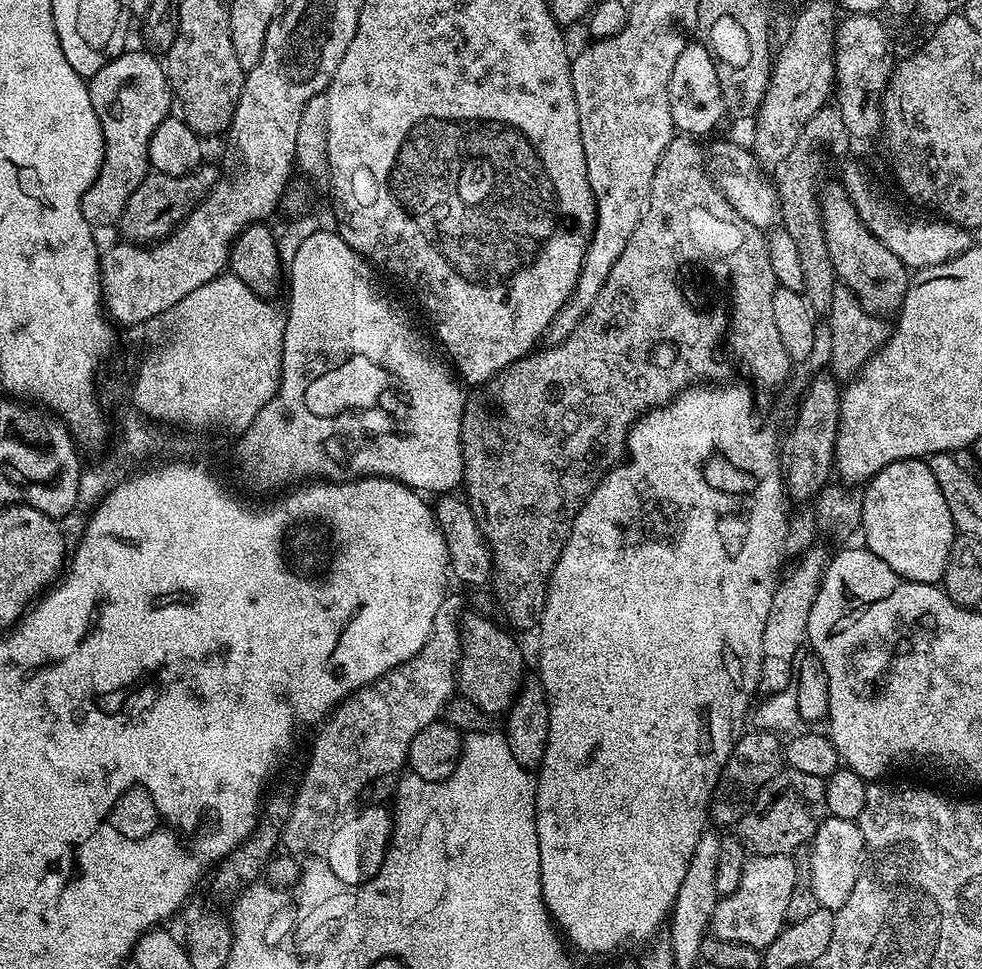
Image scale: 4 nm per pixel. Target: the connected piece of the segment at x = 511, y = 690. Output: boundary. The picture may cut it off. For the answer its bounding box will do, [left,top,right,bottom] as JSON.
[456,614,526,714]

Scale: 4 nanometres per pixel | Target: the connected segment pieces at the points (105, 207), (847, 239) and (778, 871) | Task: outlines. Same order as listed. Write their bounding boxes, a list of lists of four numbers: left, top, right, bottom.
[[80,50,174,229],[818,184,910,318],[710,855,798,950]]

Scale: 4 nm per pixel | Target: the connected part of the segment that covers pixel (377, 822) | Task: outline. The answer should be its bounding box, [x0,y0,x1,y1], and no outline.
[324,799,394,886]

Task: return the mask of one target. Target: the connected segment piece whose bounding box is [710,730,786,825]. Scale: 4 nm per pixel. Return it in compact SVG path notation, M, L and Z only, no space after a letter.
M759 730L745 731L740 741L734 746L716 783L710 805L711 819L717 820L720 824L735 825L752 805L752 799L762 790L762 786L766 786L766 782L773 780L785 764L782 740L777 733Z

